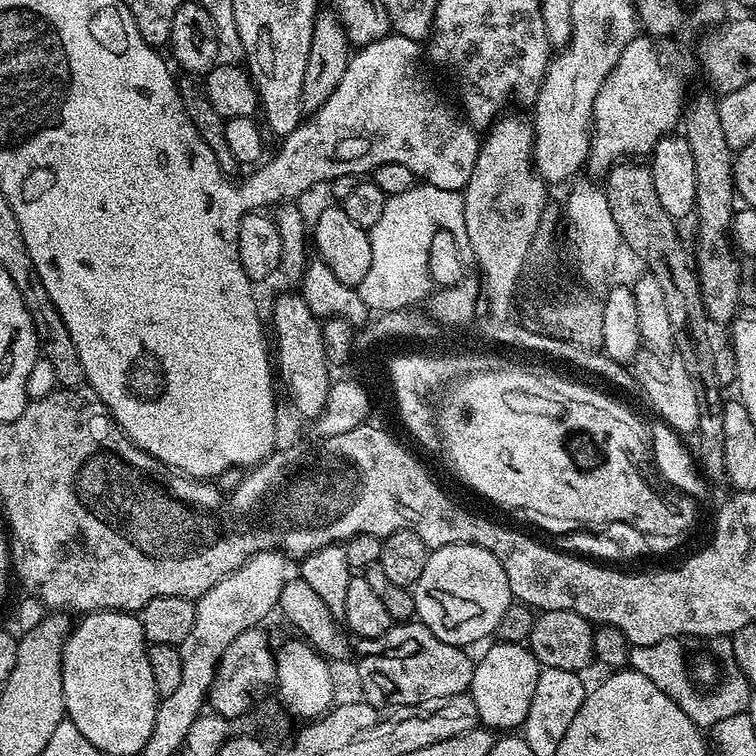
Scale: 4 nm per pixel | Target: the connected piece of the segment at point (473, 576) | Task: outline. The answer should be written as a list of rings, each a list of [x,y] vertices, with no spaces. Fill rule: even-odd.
[[[455,544],[429,551],[426,570],[422,570],[422,578],[418,578],[414,585],[414,595],[415,615],[419,623],[425,624],[442,642],[457,646],[469,646],[483,636],[491,637],[498,626],[498,618],[502,618],[514,602],[502,562],[498,562],[490,550],[482,550],[482,546],[473,544]]]

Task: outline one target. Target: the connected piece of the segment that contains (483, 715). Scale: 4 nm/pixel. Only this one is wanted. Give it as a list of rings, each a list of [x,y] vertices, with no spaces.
[[[492,642],[492,645],[475,661],[472,670],[472,686],[470,695],[474,702],[474,710],[478,710],[478,718],[483,727],[491,728],[497,734],[508,734],[524,727],[526,714],[530,714],[530,702],[534,702],[534,686],[538,682],[542,667],[535,660],[530,649],[524,644],[502,644]]]

